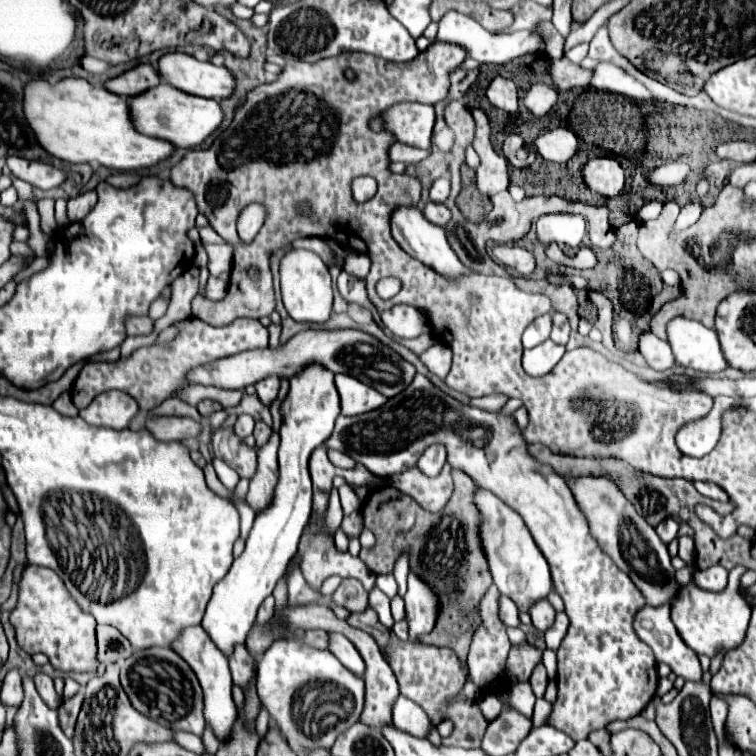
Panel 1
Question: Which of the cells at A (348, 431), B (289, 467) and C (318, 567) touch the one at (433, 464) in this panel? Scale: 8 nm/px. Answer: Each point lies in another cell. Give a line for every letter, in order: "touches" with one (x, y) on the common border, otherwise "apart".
A: touches (432, 444)
B: apart
C: apart

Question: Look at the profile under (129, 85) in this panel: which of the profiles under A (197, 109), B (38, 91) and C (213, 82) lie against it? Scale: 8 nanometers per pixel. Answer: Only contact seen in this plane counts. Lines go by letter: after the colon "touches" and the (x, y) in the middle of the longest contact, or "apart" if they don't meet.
A: touches (145, 91)
B: touches (114, 92)
C: touches (159, 73)

